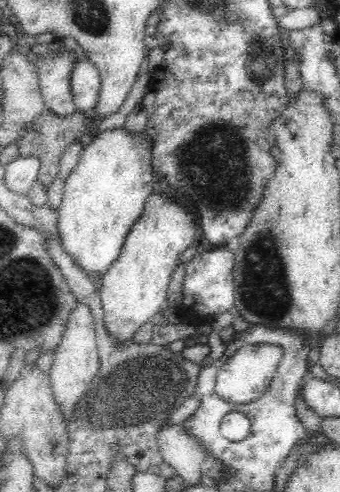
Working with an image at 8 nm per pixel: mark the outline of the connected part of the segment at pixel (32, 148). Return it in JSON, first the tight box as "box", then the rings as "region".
{"box":[19,110,88,191],"region":[[[76,110],[72,115],[60,116],[50,111],[44,112],[38,117],[33,127],[29,129],[24,140],[19,141],[19,152],[21,156],[34,156],[40,162],[40,169],[36,182],[40,182],[44,186],[44,190],[48,191],[51,181],[58,175],[60,159],[66,151],[66,148],[72,143],[76,143],[78,138],[88,126],[88,113],[82,113]]]}

